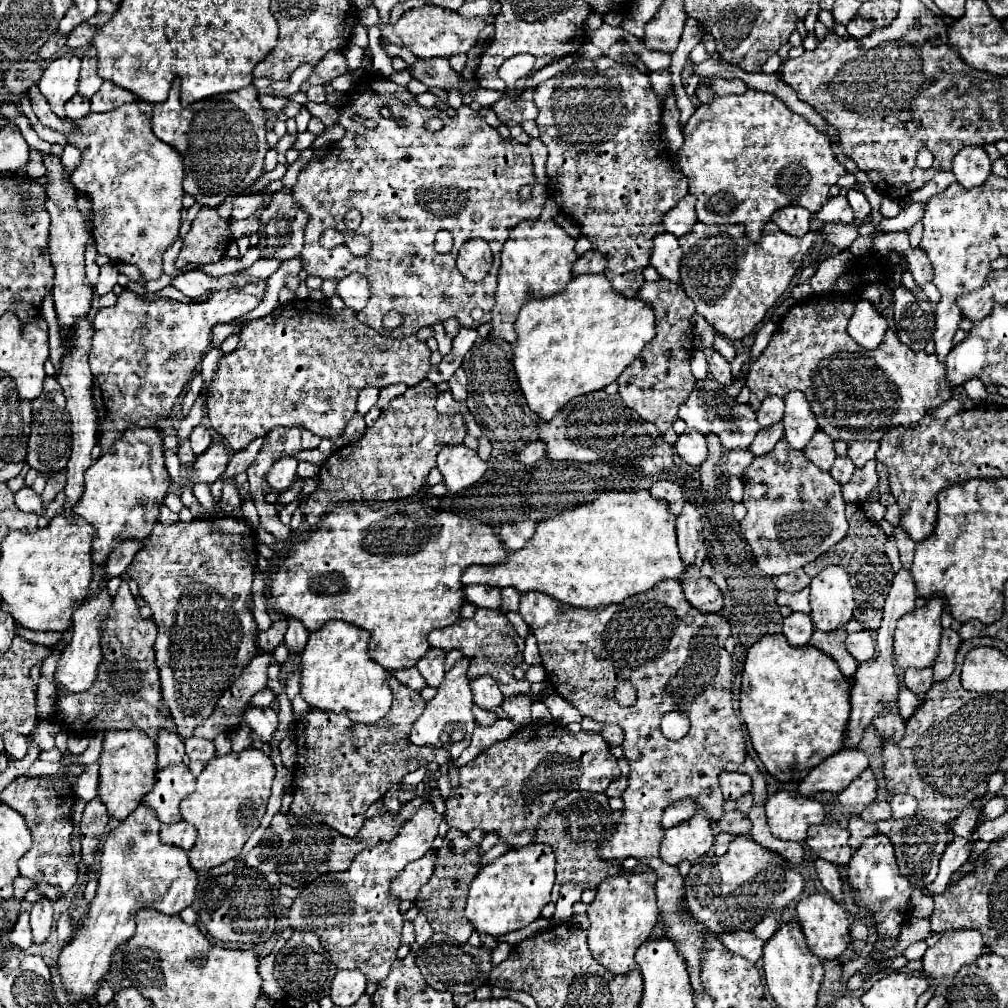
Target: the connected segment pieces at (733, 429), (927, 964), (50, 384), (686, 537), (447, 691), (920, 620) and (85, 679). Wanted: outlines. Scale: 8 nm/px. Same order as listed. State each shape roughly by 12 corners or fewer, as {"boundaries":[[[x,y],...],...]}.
{"boundaries":[[[713,379],[679,407],[689,429],[747,449],[759,431],[751,405],[737,405]],[[975,929],[945,931],[923,955],[923,971],[939,987],[983,953]],[[55,377],[33,401],[27,463],[65,469],[71,417]],[[685,503],[677,539],[685,563],[703,563],[701,509]],[[463,657],[413,723],[413,745],[445,747],[455,761],[475,719]],[[931,599],[895,625],[901,669],[933,667],[943,601]],[[107,589],[73,613],[73,639],[55,681],[61,693],[89,691],[97,679]]]}

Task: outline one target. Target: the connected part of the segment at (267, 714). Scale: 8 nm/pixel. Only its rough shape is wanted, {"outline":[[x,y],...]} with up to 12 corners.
{"outline":[[273,707],[243,713],[255,737],[269,743],[277,729]]}

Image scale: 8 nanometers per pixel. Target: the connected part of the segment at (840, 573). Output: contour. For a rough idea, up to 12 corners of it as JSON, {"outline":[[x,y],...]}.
{"outline":[[839,565],[811,585],[817,631],[843,629],[853,617],[853,587]]}

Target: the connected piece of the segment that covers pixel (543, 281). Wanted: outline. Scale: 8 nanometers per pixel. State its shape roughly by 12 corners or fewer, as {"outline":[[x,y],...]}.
{"outline":[[555,221],[519,223],[501,251],[493,333],[517,339],[529,299],[559,293],[579,255]]}

